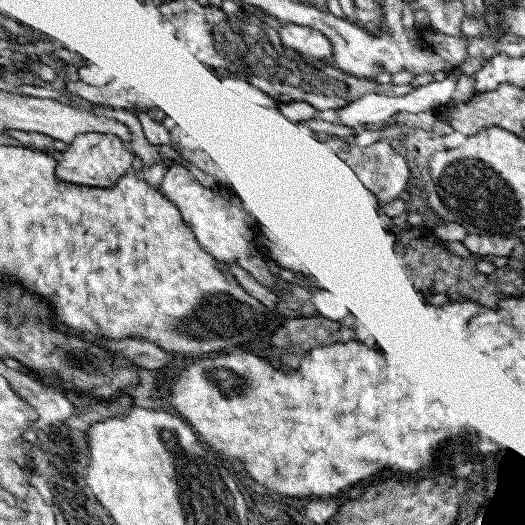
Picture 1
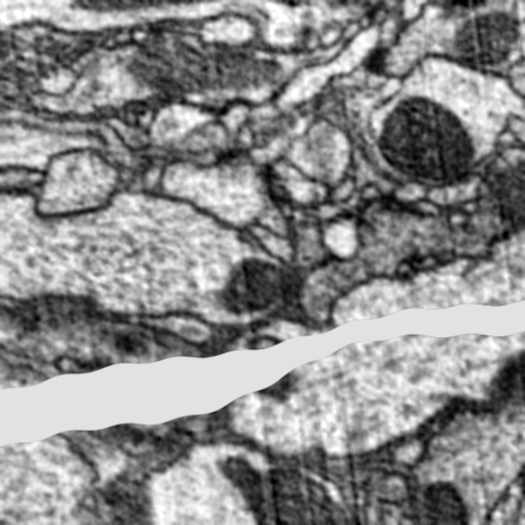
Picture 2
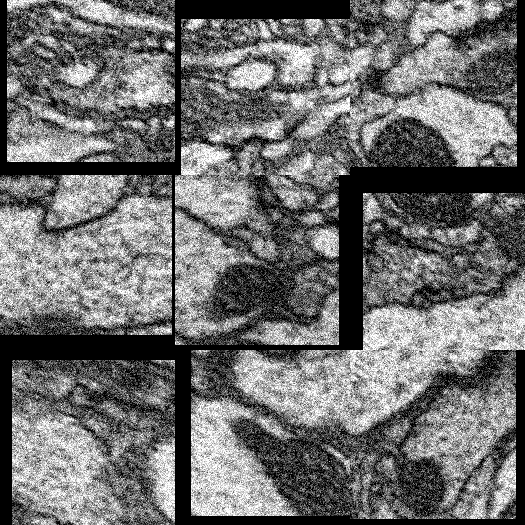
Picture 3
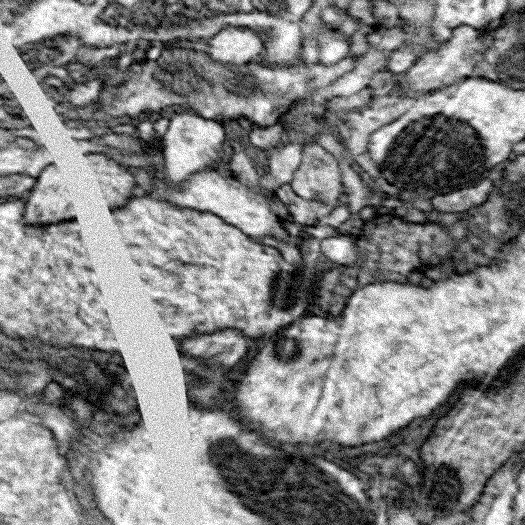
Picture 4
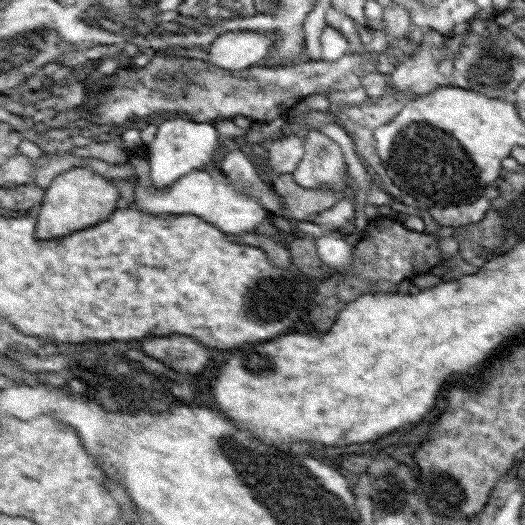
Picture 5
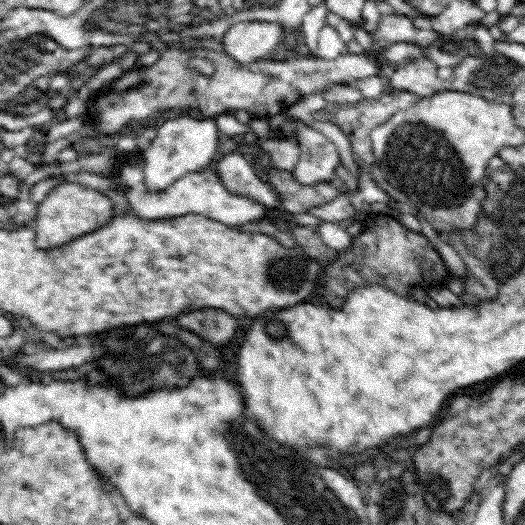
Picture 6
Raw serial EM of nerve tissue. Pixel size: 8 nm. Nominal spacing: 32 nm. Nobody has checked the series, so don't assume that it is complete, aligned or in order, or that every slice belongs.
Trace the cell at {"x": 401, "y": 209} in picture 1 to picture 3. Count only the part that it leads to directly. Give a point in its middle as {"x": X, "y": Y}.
{"x": 332, "y": 201}

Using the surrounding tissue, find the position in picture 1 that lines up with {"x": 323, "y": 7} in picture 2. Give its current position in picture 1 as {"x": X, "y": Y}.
{"x": 402, "y": 49}

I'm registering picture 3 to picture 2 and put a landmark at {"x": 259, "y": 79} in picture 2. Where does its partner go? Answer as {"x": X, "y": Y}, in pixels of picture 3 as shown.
{"x": 273, "y": 119}

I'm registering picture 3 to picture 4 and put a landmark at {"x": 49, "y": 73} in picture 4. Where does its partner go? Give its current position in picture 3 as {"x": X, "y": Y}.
{"x": 40, "y": 41}

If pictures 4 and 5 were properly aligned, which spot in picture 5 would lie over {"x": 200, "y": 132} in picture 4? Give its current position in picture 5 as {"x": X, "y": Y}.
{"x": 190, "y": 136}

